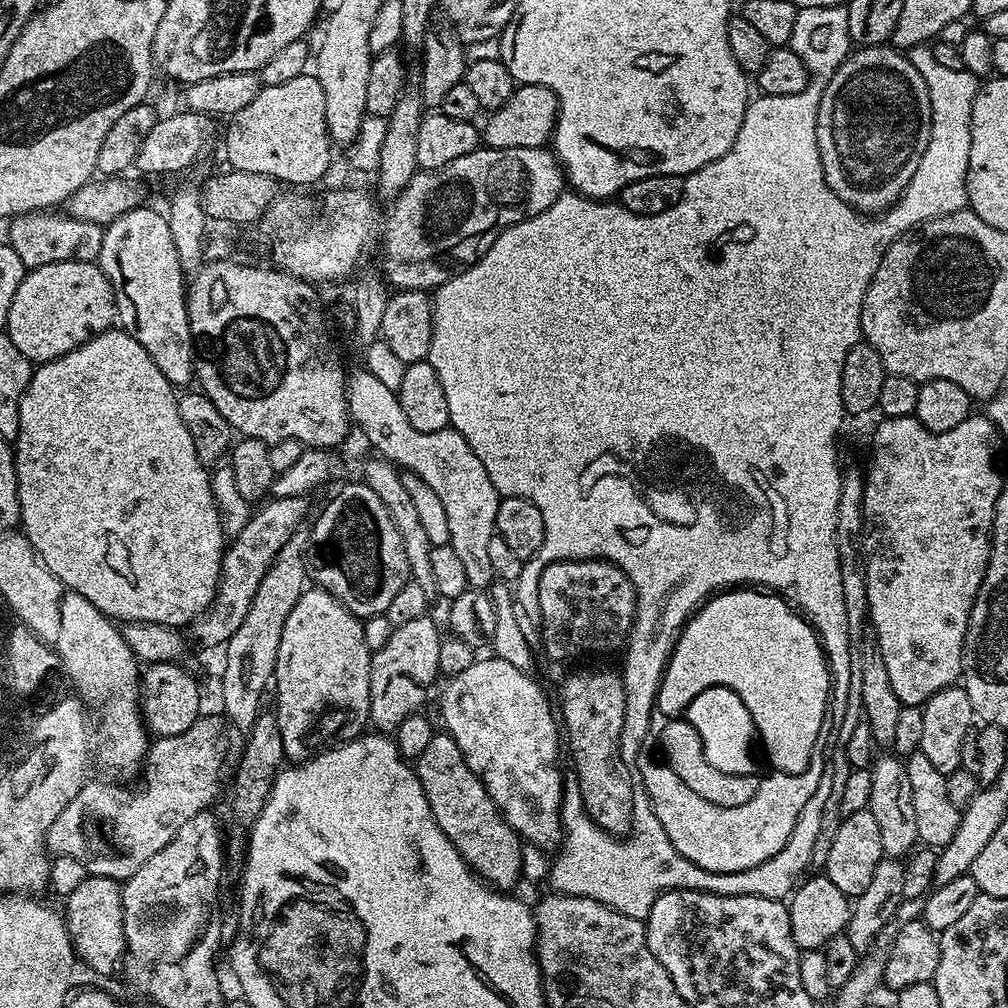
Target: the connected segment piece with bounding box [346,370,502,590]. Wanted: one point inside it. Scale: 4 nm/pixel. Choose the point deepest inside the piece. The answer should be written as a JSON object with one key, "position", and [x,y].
{"position":[458,504]}

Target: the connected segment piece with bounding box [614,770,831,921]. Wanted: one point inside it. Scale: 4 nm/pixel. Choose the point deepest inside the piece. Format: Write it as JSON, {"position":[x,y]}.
{"position":[648,863]}

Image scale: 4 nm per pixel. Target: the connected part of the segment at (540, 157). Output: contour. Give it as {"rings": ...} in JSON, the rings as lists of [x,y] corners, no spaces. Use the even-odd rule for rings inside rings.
{"rings":[[[481,146],[474,149],[470,154],[462,154],[458,158],[454,158],[454,162],[450,162],[441,168],[425,168],[418,170],[410,182],[406,182],[403,190],[396,195],[396,199],[391,201],[388,217],[384,220],[384,253],[381,254],[380,260],[384,263],[382,275],[393,289],[403,290],[435,290],[444,284],[457,272],[464,271],[465,268],[475,264],[477,260],[481,260],[486,254],[486,250],[490,250],[493,242],[506,231],[510,226],[514,226],[518,222],[522,222],[526,218],[534,218],[538,214],[542,214],[542,210],[550,210],[550,206],[554,206],[554,202],[559,196],[565,195],[566,177],[564,169],[560,167],[559,160],[556,159],[555,151],[549,150],[547,147],[542,148],[490,148]]]}

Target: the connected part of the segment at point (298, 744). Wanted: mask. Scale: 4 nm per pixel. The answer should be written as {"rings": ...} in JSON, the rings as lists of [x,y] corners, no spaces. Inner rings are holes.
{"rings":[[[305,587],[302,598],[294,602],[294,610],[290,610],[290,618],[286,618],[286,627],[282,629],[274,677],[274,711],[282,730],[284,754],[289,761],[304,762],[318,752],[355,740],[369,727],[371,661],[372,653],[366,646],[361,617],[346,610],[346,606],[342,606],[342,602],[338,602],[338,598],[331,596],[326,589]]]}

